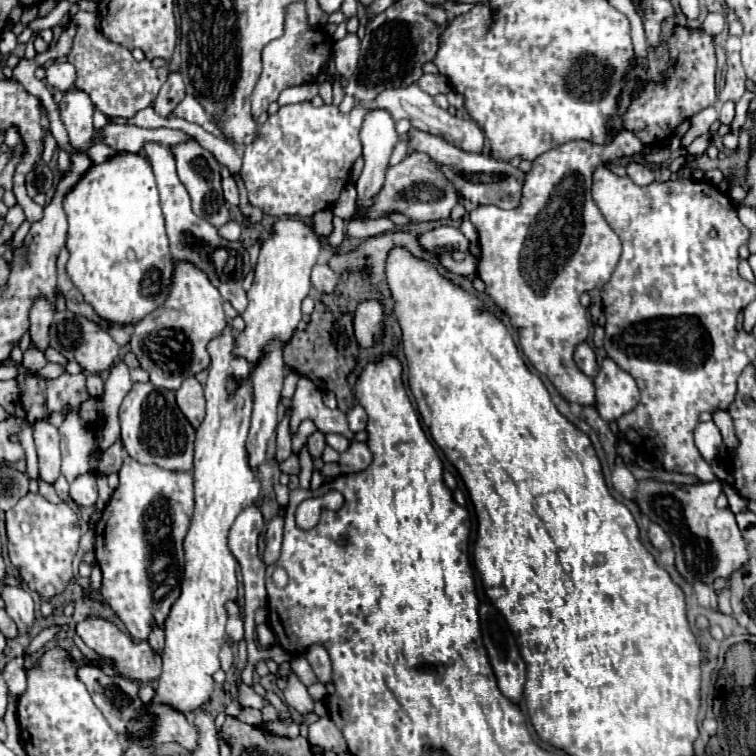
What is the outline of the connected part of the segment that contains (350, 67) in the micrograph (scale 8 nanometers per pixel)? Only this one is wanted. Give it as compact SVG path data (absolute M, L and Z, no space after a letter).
M346 34L346 38L334 44L334 62L342 80L348 80L354 74L358 64L358 52L360 52L360 40L356 34Z

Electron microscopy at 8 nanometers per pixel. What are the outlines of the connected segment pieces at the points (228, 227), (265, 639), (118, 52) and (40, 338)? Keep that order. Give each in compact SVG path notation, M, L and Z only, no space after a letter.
M228 222L218 230L218 234L226 240L238 240L240 238L240 226L236 222Z
M268 624L256 626L256 634L258 634L258 644L260 644L262 648L268 648L268 646L274 646L274 644L276 644L276 638L274 638L272 630L268 628Z
M78 10L74 18L78 24L78 32L74 38L72 52L68 54L68 62L74 64L78 70L78 78L74 86L78 90L84 90L92 98L94 106L112 118L132 118L138 110L150 106L160 86L168 78L168 68L166 66L152 68L150 60L136 62L126 48L120 48L104 40L104 34L100 32L98 16Z
M38 298L30 308L30 336L36 348L48 348L48 326L56 312L56 302L48 298Z

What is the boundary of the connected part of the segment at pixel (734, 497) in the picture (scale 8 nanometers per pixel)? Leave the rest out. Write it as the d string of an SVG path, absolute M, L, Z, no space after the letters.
M724 492L726 498L728 498L728 506L734 514L740 514L744 510L748 510L748 500L744 500L738 492Z

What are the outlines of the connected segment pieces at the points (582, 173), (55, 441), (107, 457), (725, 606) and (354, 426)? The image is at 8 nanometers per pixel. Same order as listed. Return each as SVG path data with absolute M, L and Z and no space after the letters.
M620 130L612 144L596 146L586 140L566 142L540 154L532 162L532 170L526 174L522 188L522 202L514 210L502 210L494 206L478 206L470 212L470 222L480 236L480 260L478 276L486 282L486 292L494 302L510 316L512 326L518 330L522 352L534 364L534 368L548 376L560 396L580 406L594 406L594 384L574 362L574 350L588 336L588 310L580 304L580 294L600 288L614 272L620 258L620 238L608 226L590 196L592 172L604 162L612 162L622 156L632 156L644 150L644 142L630 130Z
M40 420L34 424L34 442L38 450L38 464L40 464L40 480L54 484L60 476L60 434L56 426Z
M114 442L104 454L102 452L94 452L92 454L92 470L100 472L100 474L112 474L120 470L122 464L122 456L124 456L124 448L120 442Z
M726 578L726 586L724 586L724 590L718 594L718 608L720 608L720 612L724 612L724 614L730 614L732 610L730 610L730 580Z
M354 406L354 408L348 412L348 424L350 424L350 430L352 430L352 432L364 430L364 428L366 428L366 422L368 422L368 418L366 418L366 412L364 412L362 406Z

